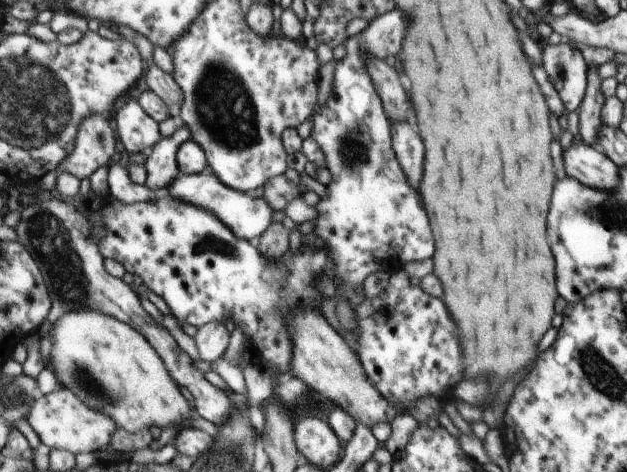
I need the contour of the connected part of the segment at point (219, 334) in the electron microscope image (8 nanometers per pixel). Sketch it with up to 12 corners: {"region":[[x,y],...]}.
{"region":[[219,322],[196,329],[195,358],[213,362],[228,349],[228,331]]}

